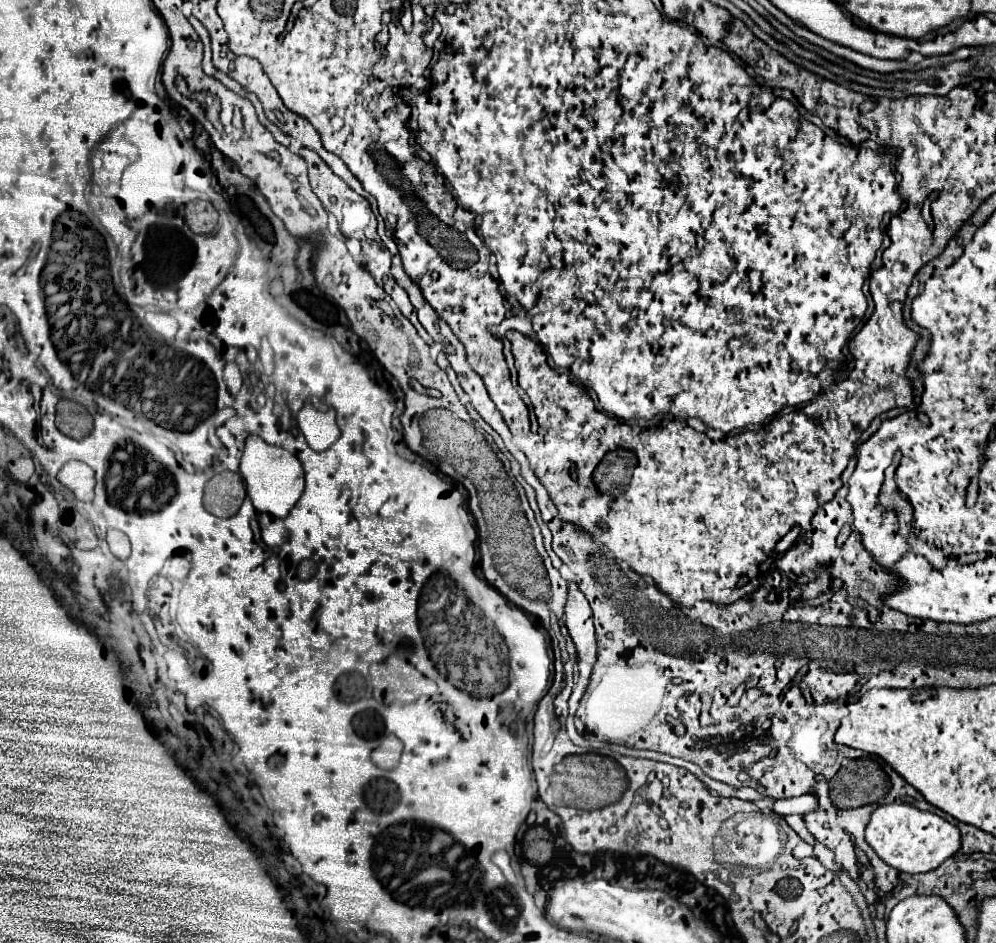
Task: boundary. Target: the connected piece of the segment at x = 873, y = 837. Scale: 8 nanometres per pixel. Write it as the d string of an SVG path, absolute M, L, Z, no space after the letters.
M891 803L891 805L879 805L871 821L865 829L865 841L875 849L875 853L891 867L903 871L903 873L927 873L933 871L949 859L957 849L961 847L961 833L959 829L949 823L947 819L921 811L907 803Z

